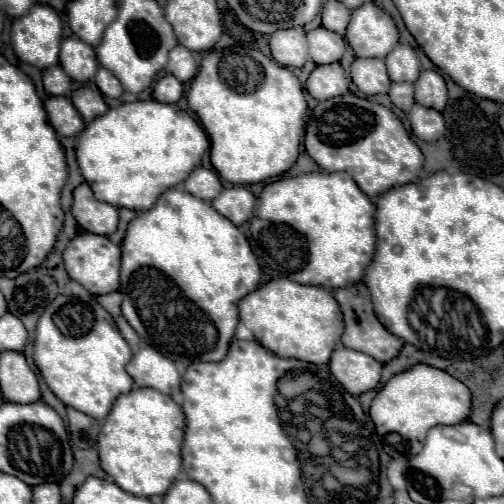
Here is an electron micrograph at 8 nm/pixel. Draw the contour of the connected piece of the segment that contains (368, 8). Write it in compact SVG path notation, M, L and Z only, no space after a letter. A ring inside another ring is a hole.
M366 2L352 10L346 40L356 56L386 58L392 46L398 44L398 30L394 20L382 8L374 2Z

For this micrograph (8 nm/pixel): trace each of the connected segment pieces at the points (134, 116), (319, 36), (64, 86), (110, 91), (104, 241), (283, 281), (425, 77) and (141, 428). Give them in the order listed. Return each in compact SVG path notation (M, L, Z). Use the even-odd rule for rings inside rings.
M138 100L92 120L78 136L76 158L96 198L118 208L148 210L164 190L184 182L208 148L206 132L188 112L156 100Z
M322 26L316 30L310 30L306 36L308 36L308 46L310 46L310 58L316 64L338 62L346 50L346 40L338 36L336 32L330 32Z
M52 66L52 68L44 70L44 90L48 94L68 96L70 86L72 86L72 80L68 78L68 74L64 74L64 70L60 66Z
M104 66L98 68L98 74L96 74L96 86L100 88L100 92L108 98L120 98L122 96L122 86L120 86L120 80Z
M82 232L76 238L70 240L70 244L64 250L64 266L72 280L82 284L90 294L100 296L118 290L120 286L120 256L122 250L118 244L114 244L108 236L98 236L90 232Z
M276 278L266 282L264 286L260 286L258 290L246 294L240 304L240 320L246 324L246 328L252 330L252 334L256 336L256 340L268 348L270 352L284 356L284 358L298 358L310 364L328 364L330 362L330 354L336 346L336 342L340 340L342 332L344 332L344 320L342 320L342 310L338 306L338 302L334 300L332 292L322 288L322 286L310 286L310 284L298 284L292 282L290 278Z
M422 70L414 84L414 96L418 104L442 112L448 102L444 78L434 70Z
M132 388L128 394L122 394L116 398L104 426L98 438L98 452L100 452L100 466L102 470L116 480L116 484L134 494L134 496L154 496L154 494L166 494L166 490L176 480L182 458L180 458L180 446L184 438L184 412L182 408L166 394L160 394L152 388Z

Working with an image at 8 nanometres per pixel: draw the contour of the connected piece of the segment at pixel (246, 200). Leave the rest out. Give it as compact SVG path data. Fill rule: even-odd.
M230 186L220 192L218 198L212 200L212 206L224 214L232 224L240 226L246 220L254 216L256 210L256 198L254 194L244 186Z

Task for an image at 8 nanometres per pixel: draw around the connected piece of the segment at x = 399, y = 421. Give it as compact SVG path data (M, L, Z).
M416 364L394 374L370 404L370 418L382 440L382 448L394 460L410 460L422 450L426 432L432 426L462 424L470 418L470 412L472 394L466 384L428 364Z

